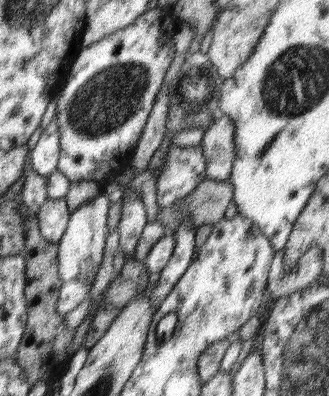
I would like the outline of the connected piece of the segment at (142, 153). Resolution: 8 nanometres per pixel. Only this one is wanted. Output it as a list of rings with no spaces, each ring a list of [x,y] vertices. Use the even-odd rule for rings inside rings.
[[[164,85],[156,97],[146,126],[140,136],[140,140],[138,140],[137,149],[133,155],[132,162],[129,164],[129,167],[132,167],[130,169],[136,173],[142,173],[147,169],[150,159],[167,133],[168,94],[170,94],[169,87]]]

